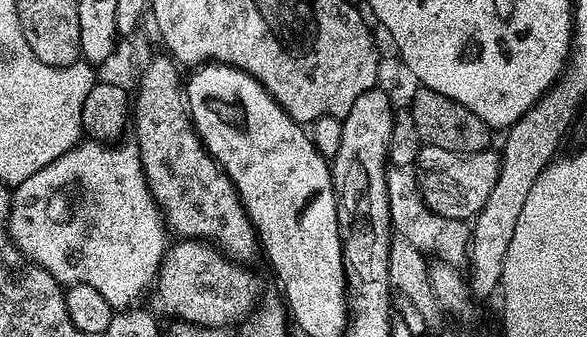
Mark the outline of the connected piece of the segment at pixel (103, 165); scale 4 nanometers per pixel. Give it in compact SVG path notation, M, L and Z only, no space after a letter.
M94 141L80 142L78 147L74 147L72 151L65 153L61 157L57 157L57 161L53 161L50 167L45 168L38 175L29 177L28 181L30 181L31 187L20 187L23 190L23 195L31 195L31 211L23 211L23 219L31 219L31 235L47 235L47 243L39 243L39 260L44 261L44 268L61 285L89 284L93 289L97 289L97 293L101 293L101 297L105 297L108 308L130 308L134 304L131 302L142 293L143 287L150 288L154 284L155 277L159 273L159 267L163 264L163 256L169 250L169 243L167 244L169 232L163 221L163 212L159 210L154 197L151 195L151 190L141 165L139 149L134 142L119 141L114 145Z

